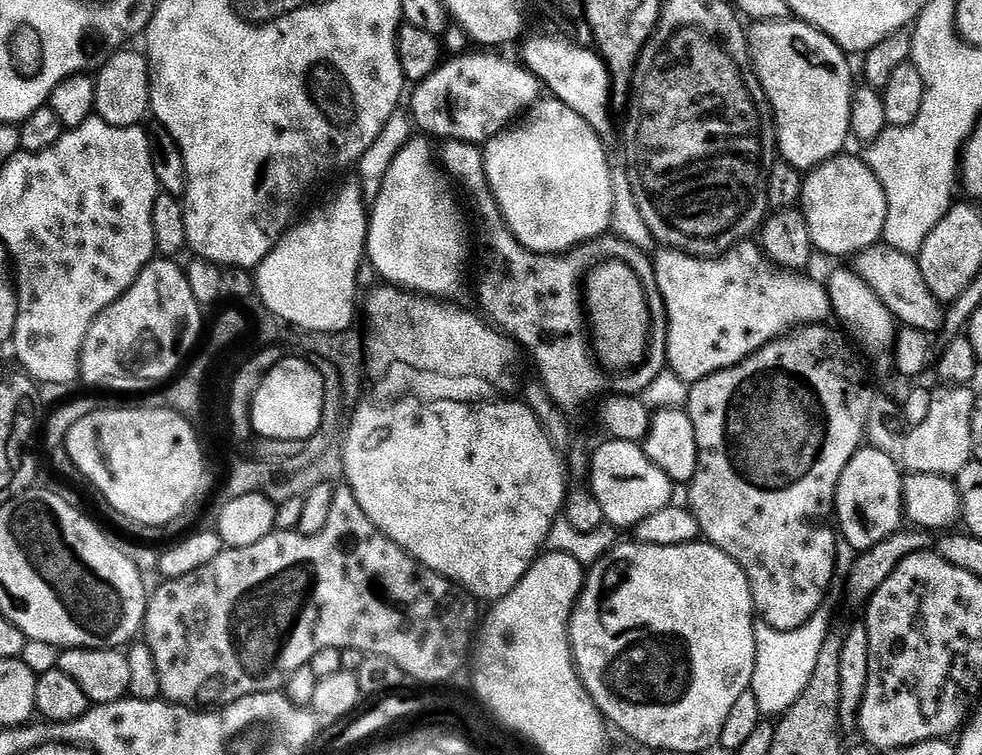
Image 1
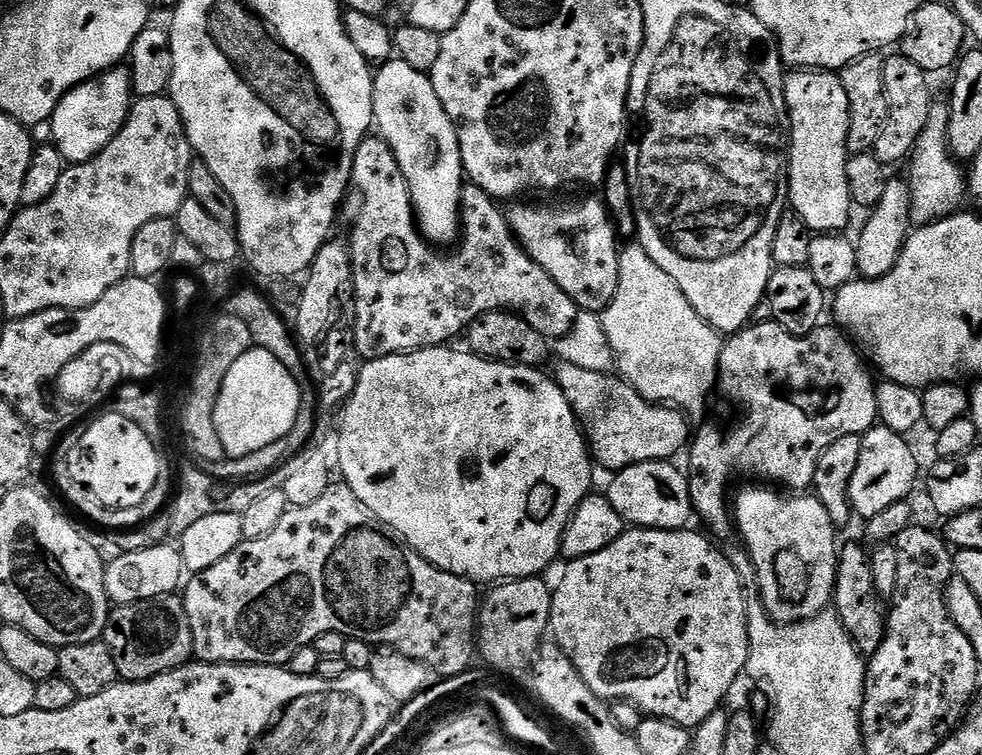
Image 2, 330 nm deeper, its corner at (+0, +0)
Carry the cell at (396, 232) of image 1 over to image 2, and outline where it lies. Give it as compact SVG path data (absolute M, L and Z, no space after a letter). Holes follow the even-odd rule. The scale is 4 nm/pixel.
M399 58L379 65L372 81L372 119L375 127L380 127L380 139L388 143L390 150L394 150L394 158L398 158L398 166L408 183L412 210L416 213L421 236L433 246L455 245L462 228L460 214L466 187L466 173L454 122L450 122L446 110L442 110L442 102L438 102L438 94L434 94L431 75L414 70L414 66L406 66L406 62Z

